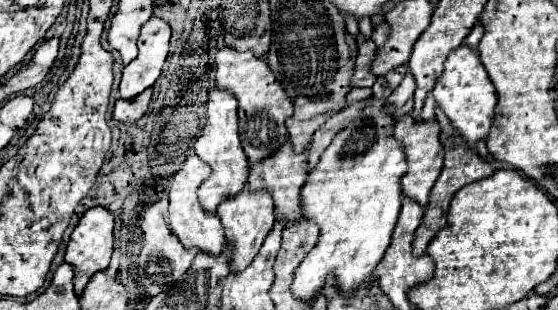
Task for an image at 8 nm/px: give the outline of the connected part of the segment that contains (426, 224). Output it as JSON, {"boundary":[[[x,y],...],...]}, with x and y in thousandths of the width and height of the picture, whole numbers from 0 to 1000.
{"boundary":[[[812,435],[797,455],[797,532],[794,532],[794,552],[783,577],[783,590],[776,597],[772,610],[772,629],[769,629],[769,655],[765,655],[765,674],[762,674],[762,694],[758,694],[758,713],[751,726],[751,739],[744,745],[744,771],[740,771],[740,823],[758,823],[769,777],[783,758],[783,745],[790,745],[801,719],[801,674],[805,674],[805,648],[812,642],[812,629],[833,603],[837,590],[844,584],[858,584],[858,577],[869,577],[884,558],[880,532],[873,519],[866,519],[855,487],[837,487],[837,474],[830,474],[830,448],[823,448],[823,435]]]}

